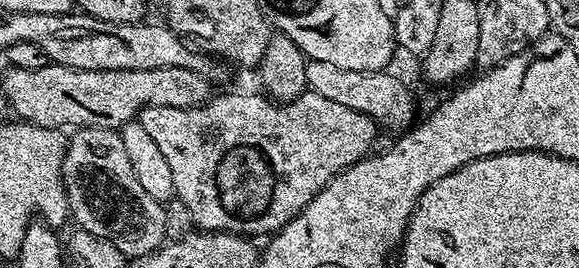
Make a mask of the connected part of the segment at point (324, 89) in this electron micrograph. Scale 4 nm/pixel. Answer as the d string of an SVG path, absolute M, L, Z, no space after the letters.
M325 60L308 61L307 90L317 96L334 100L336 104L345 104L345 108L353 108L353 112L369 116L380 127L407 128L416 121L415 98L411 95L410 88L401 79L394 78L387 70L353 72L337 68L337 64L325 64Z

